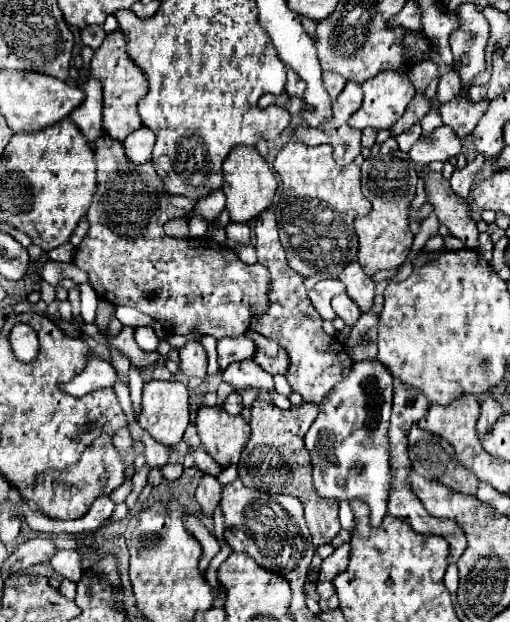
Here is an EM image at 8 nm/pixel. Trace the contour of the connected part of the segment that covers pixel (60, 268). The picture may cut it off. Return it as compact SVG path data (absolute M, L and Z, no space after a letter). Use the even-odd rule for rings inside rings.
M48 261L44 267L42 267L42 279L48 281L50 285L58 287L60 279L62 277L70 277L74 279L76 283L88 283L88 273L78 269L74 263L56 263L56 261Z

